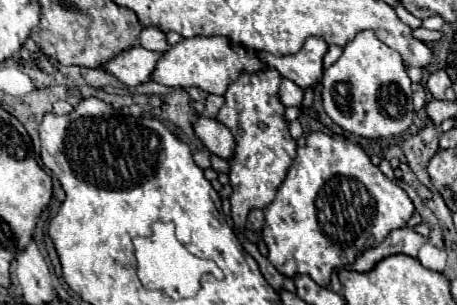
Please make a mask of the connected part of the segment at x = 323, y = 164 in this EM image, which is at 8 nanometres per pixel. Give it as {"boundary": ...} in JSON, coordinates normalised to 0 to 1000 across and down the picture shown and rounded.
{"boundary":[[[696,430],[674,443],[665,482],[648,489],[648,515],[604,633],[604,652],[578,679],[582,738],[573,751],[573,777],[591,823],[586,849],[621,908],[643,915],[652,902],[678,902],[696,934],[718,941],[722,902],[735,875],[775,862],[783,830],[832,803],[853,757],[888,744],[902,698],[906,672],[888,626],[836,574],[783,469]]]}

